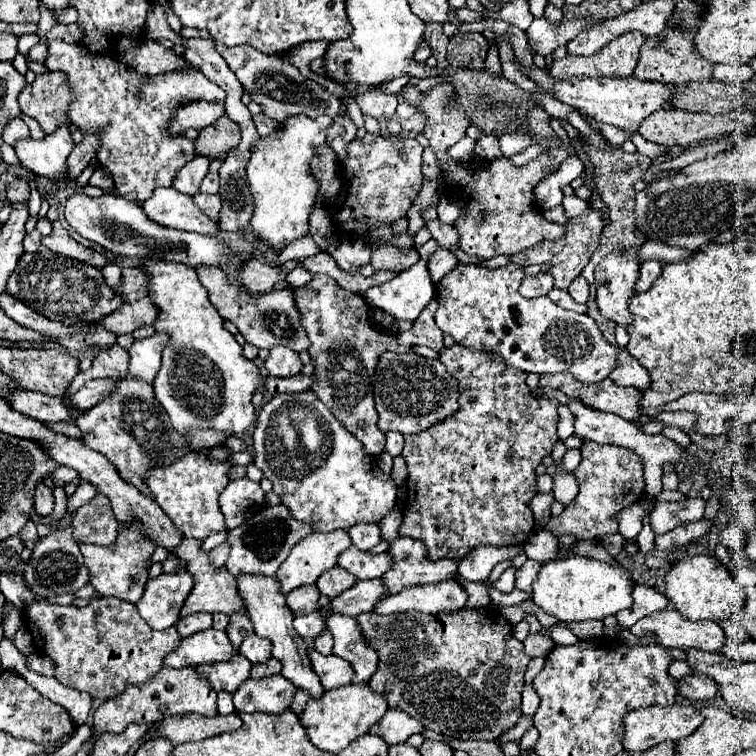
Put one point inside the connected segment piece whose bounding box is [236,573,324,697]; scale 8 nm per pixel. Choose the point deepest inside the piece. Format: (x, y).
(262, 595)

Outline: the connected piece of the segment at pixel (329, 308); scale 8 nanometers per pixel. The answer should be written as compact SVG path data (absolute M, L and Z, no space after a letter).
M314 273L312 281L300 287L296 293L296 307L302 315L302 325L310 337L308 353L316 365L316 379L312 383L312 391L326 403L326 407L336 415L336 419L364 445L368 455L380 455L384 451L384 433L378 429L378 413L372 399L372 375L378 361L378 355L384 351L406 353L412 345L426 345L434 351L444 349L444 333L434 323L434 311L438 309L438 301L432 299L430 305L424 307L420 317L414 321L410 331L400 335L386 337L380 331L372 329L368 317L370 307L362 295L342 289L336 279L324 273Z

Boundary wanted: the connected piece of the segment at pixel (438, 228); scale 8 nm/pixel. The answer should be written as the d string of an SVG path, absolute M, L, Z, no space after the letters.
M428 221L426 227L442 247L446 247L446 249L458 247L458 233L456 233L456 229L452 225L446 225L442 221Z

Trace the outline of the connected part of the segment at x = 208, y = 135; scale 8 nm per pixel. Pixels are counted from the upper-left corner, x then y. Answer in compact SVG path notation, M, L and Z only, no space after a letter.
M222 115L214 125L200 131L196 137L196 153L208 159L224 159L226 153L238 145L238 139L238 125L228 115Z

